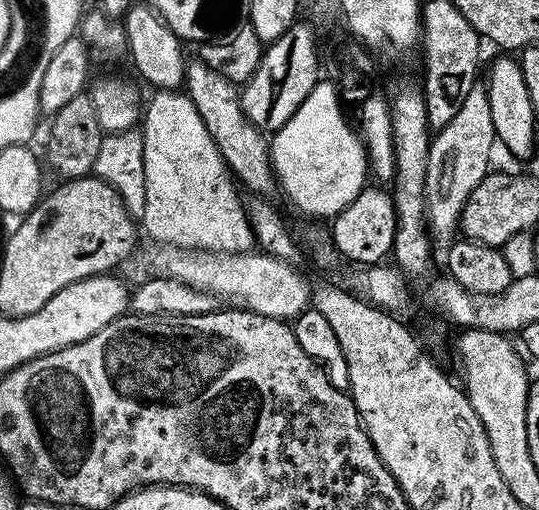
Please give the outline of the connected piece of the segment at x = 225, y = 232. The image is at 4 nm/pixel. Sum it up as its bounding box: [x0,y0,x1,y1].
[142,91,254,253]

